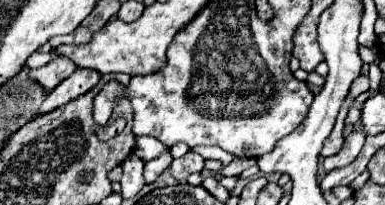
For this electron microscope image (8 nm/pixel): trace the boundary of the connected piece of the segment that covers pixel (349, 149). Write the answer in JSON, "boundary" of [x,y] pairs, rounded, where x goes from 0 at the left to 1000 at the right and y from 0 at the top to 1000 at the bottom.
{"boundary":[[[919,634],[919,644],[899,673],[894,722],[888,722],[873,761],[852,761],[852,771],[842,771],[842,790],[836,790],[842,839],[857,839],[857,829],[873,829],[873,820],[894,820],[894,810],[904,810],[904,800],[930,761],[930,741],[940,732],[940,712],[945,712],[945,673],[951,673],[951,654],[945,654],[940,634]]]}

